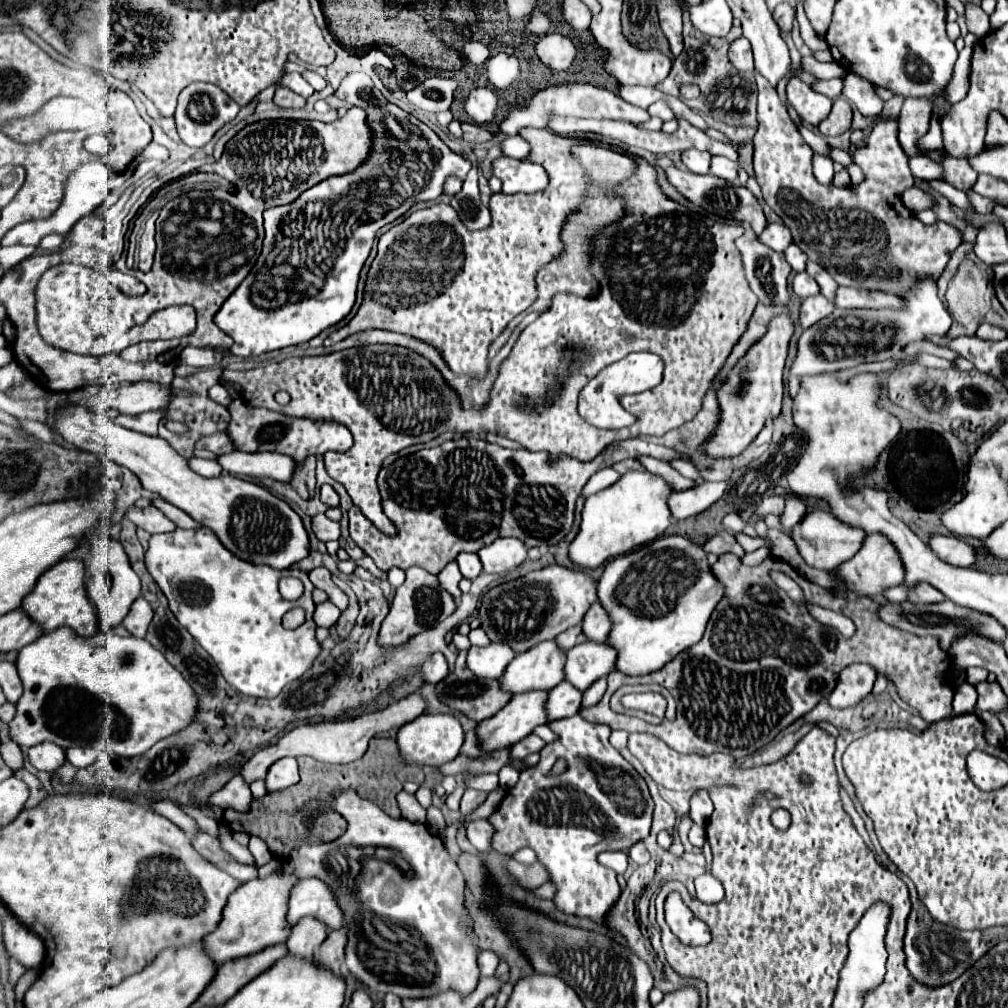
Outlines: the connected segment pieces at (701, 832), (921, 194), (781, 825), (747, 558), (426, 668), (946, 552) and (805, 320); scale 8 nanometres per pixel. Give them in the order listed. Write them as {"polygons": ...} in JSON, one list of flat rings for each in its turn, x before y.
{"polygons":[[[693,824,688,833,688,839,692,845,702,847,707,839,705,828]],[[909,187,905,193,903,193,903,201,905,201,905,207,913,213,919,213,923,209,931,209,933,205,933,199,929,193,917,189,917,187]],[[777,809,777,811,773,811,773,815,771,815,771,823,777,827,777,829,787,829,789,827,789,823,791,823,791,817,789,817,789,813,785,811,785,809]],[[767,547,759,548,758,550,746,553,741,557,741,562,745,565,757,566,762,563,769,556,769,549]],[[433,653,421,667,421,677,429,685,437,685,439,681,443,681,447,677,447,673,449,673,449,667,447,667,443,653]],[[933,535,929,541,929,547,947,563,957,567,975,567,977,563,977,551,973,545,961,541,959,537,945,537,945,535]],[[815,295,809,297,801,303,801,327,809,329,811,325,819,323,821,319,825,319,827,315,833,313,833,303,827,301,823,295]]]}

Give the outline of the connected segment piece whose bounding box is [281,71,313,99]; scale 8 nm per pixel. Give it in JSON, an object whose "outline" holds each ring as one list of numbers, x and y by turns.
{"outline":[[295,71,293,73,285,73,285,77,281,79,281,85,291,89,293,93,301,95,303,99,309,99,313,95,313,87,301,77,301,73,295,73]]}

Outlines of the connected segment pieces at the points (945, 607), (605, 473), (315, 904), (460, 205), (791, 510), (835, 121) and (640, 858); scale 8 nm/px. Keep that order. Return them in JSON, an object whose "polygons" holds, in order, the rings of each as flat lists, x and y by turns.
{"polygons":[[[909,601,905,603,885,603,885,605,879,605,877,609,877,617,899,629,899,631,905,631,905,633,911,633,911,635,931,635,935,639,939,639,939,645,943,651,947,651,953,643,953,639,965,631,977,631,981,635,987,635,987,637,993,637,995,641,1003,641,1007,631,1001,627,1001,623,993,621,993,617,985,615,985,613,977,613,973,609,967,609,967,607,959,607,955,605,953,601,943,601,943,603,933,603,933,605,913,605]],[[611,467,601,469,601,471,597,471,597,473,587,481,587,485,583,487,581,495,583,495,583,497,591,497,593,493,599,493,601,489,609,487,609,485,611,485,613,481,617,481,617,479,619,479,619,473,617,473,615,469,611,469]],[[299,879,291,891,289,921,297,923,301,917,311,915,327,923,331,929,343,925,343,913,335,895,321,879]],[[473,167,467,177,471,177,471,183,469,183,469,179,465,179,467,185,463,183,463,189,451,199,451,207,459,213,461,223,469,231,487,229,491,225,491,215,489,215,489,207,483,205,481,197,479,197,477,167]],[[789,495,787,497,787,507,785,507,785,513,781,515,781,523,783,527,793,527,795,523,799,523,807,513,807,505,803,503,801,497,795,497,795,495]],[[841,97,841,99,833,101,833,109,831,109,829,117,823,119,817,129,825,137,837,137,837,135,849,131,849,127,851,127,851,105,847,103,847,99]],[[643,841,635,843,635,845,629,849,629,857,631,857,631,859,637,863,637,865,645,865,645,863,649,861,649,851,645,849]]]}

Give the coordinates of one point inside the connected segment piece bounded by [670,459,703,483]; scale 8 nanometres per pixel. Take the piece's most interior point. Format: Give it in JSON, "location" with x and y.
{"location":[685,468]}

